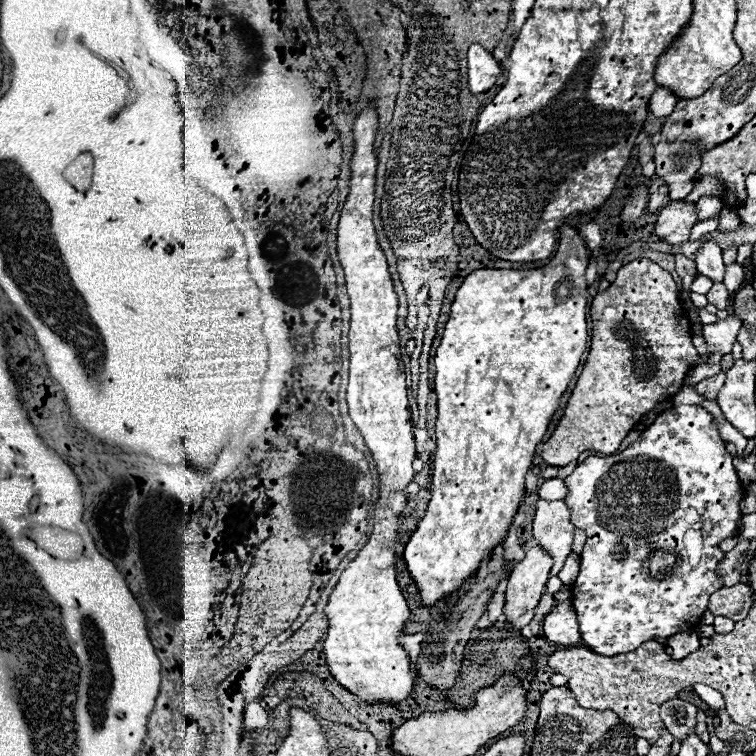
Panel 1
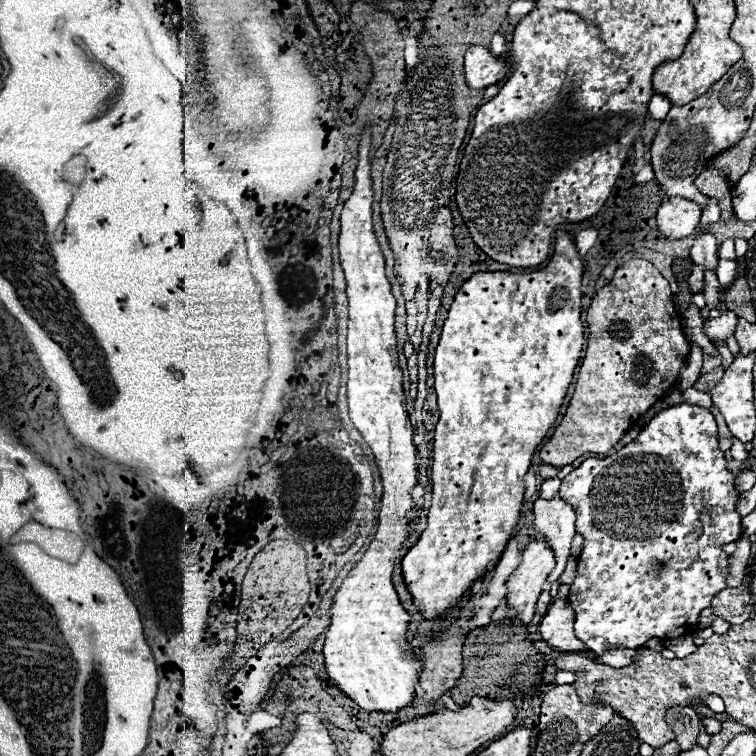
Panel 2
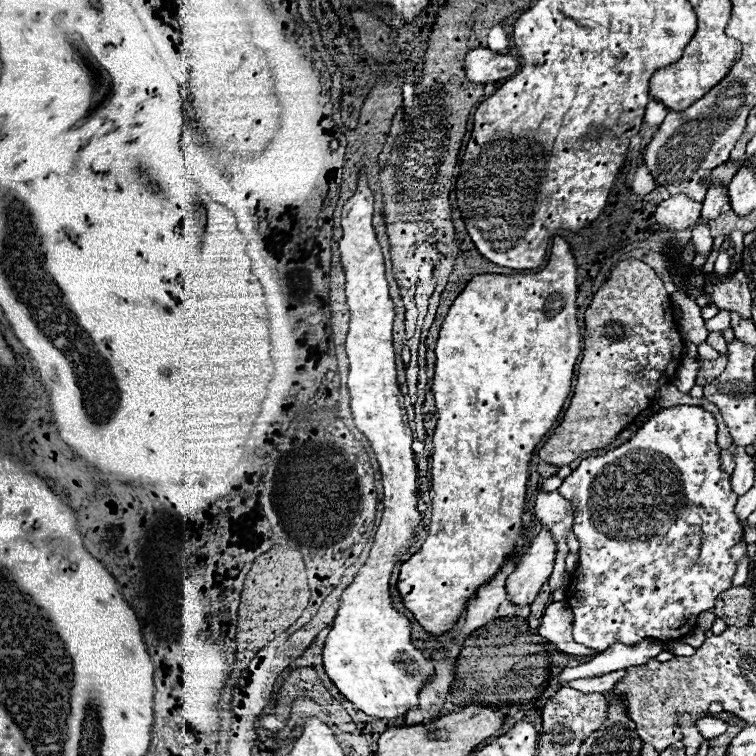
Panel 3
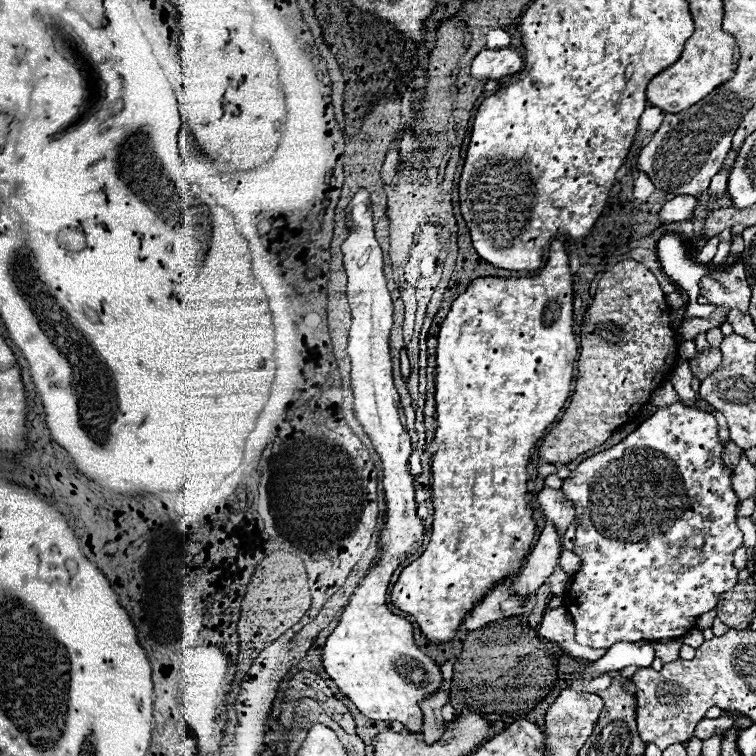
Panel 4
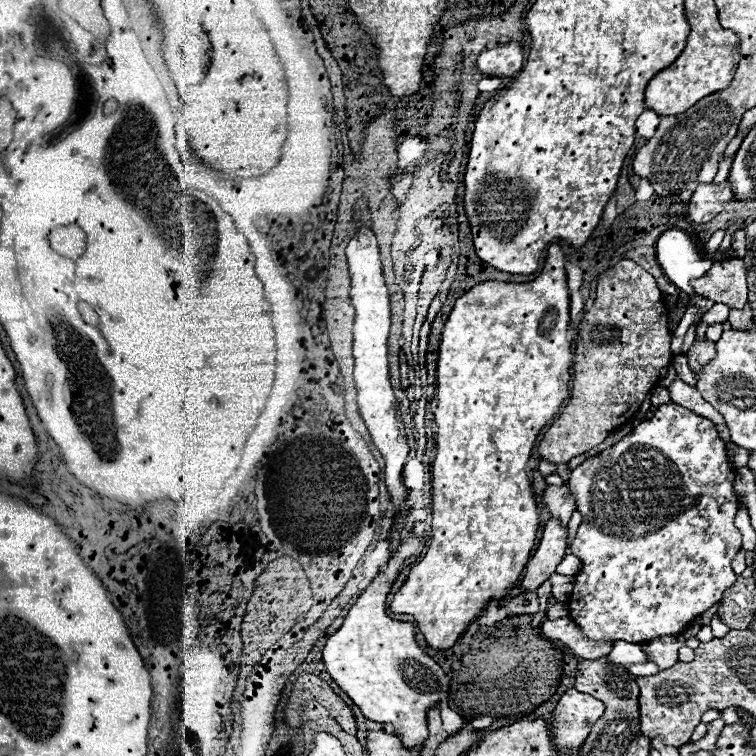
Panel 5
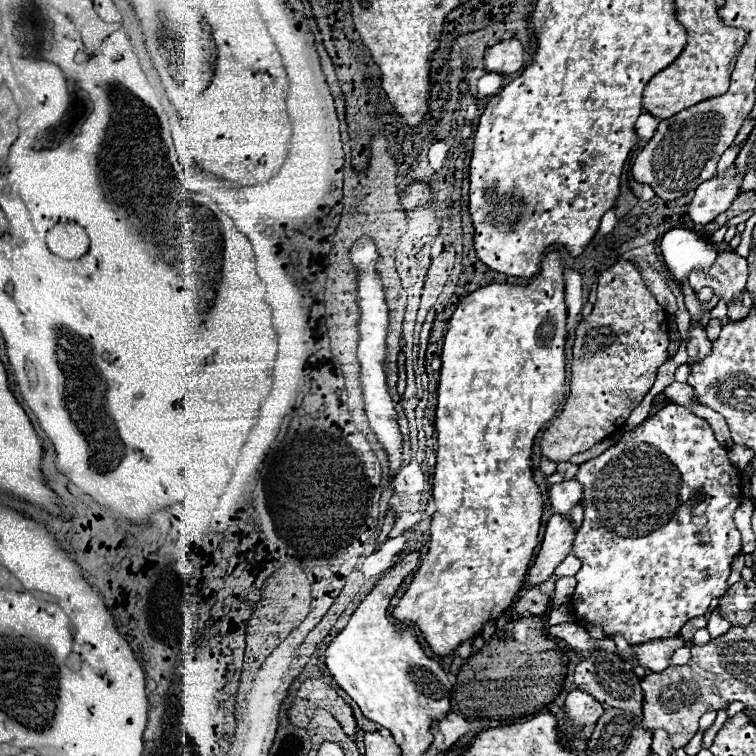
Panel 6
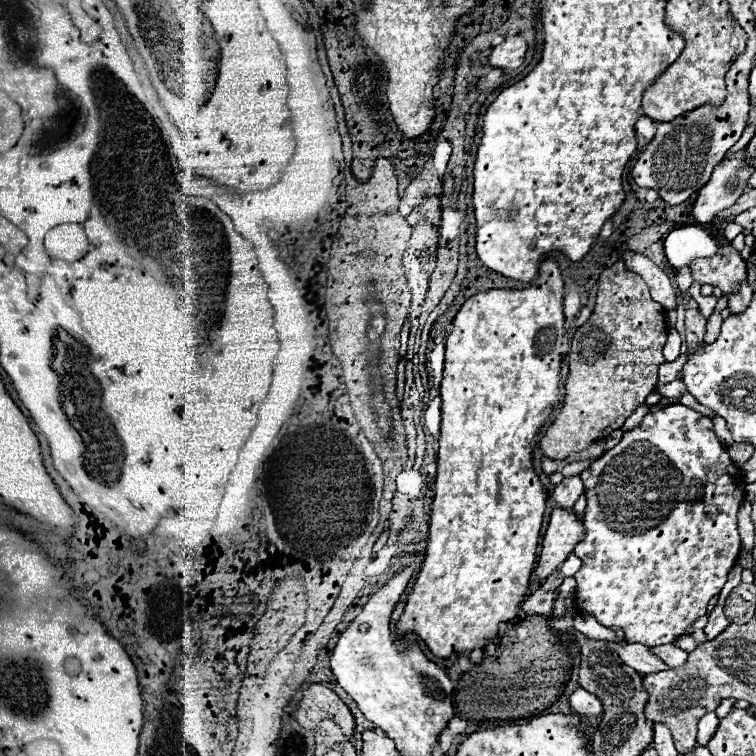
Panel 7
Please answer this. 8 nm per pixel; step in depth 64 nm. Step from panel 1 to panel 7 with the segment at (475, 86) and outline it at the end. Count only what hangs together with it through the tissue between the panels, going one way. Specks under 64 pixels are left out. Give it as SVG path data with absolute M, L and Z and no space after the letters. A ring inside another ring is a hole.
M512 36L512 38L506 38L502 44L492 48L488 62L490 62L492 68L500 68L500 70L506 70L506 72L518 70L524 62L526 50L528 50L526 42L520 36Z

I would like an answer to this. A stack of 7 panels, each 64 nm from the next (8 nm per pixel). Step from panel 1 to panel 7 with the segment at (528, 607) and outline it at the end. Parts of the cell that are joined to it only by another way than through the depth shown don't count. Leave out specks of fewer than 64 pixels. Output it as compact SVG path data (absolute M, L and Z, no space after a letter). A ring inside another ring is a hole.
M554 508L542 540L538 566L534 568L532 578L536 582L546 580L570 556L576 540L582 538L582 532L584 532L582 522L576 518L572 510Z

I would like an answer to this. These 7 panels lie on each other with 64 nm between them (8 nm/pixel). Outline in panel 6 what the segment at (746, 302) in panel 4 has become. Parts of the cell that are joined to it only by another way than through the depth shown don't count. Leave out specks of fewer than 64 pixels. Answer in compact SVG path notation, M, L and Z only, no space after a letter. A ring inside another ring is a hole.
M720 252L716 262L706 272L696 272L688 278L694 292L700 292L702 288L712 288L712 292L730 304L736 296L740 296L746 290L746 260L738 256L736 252Z

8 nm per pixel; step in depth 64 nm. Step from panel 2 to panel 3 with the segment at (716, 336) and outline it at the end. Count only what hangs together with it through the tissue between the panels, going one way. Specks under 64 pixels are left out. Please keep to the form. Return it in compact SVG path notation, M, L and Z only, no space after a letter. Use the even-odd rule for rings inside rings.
M720 310L712 319L705 322L709 332L724 332L731 328L731 312L728 310Z

